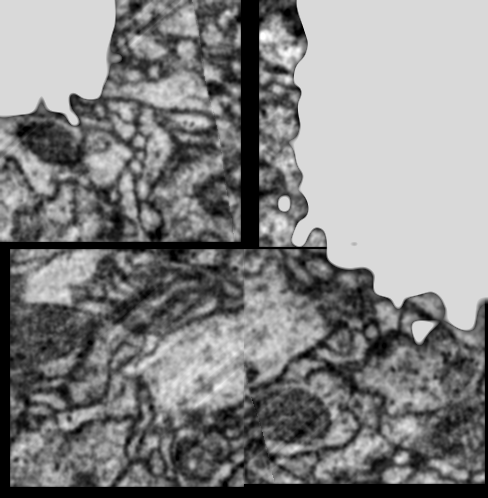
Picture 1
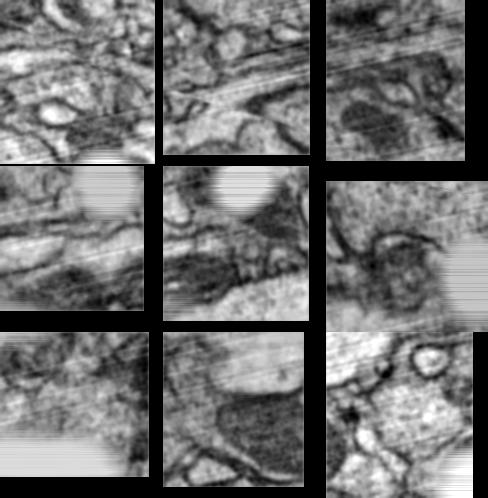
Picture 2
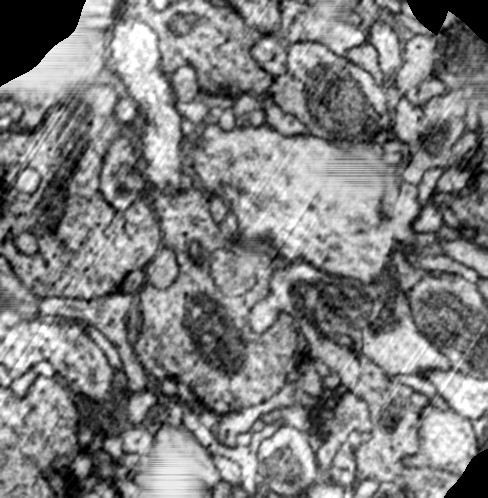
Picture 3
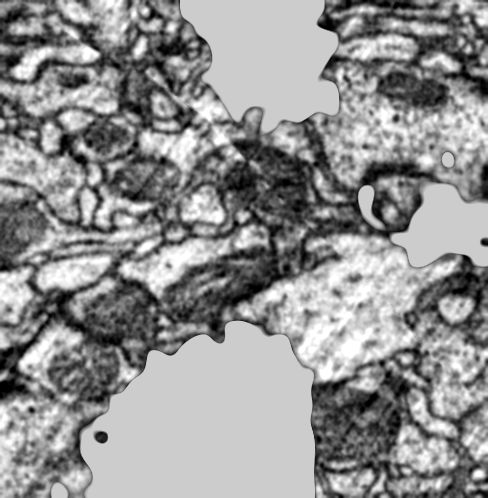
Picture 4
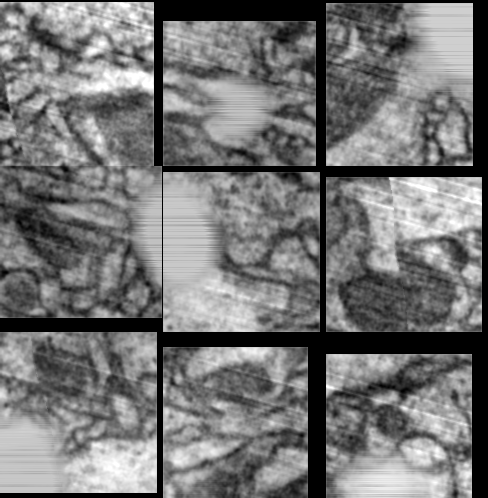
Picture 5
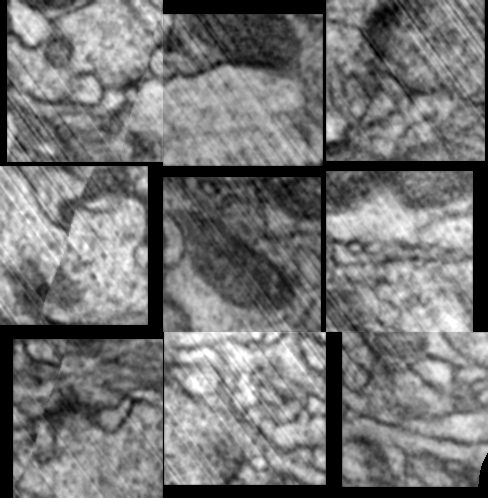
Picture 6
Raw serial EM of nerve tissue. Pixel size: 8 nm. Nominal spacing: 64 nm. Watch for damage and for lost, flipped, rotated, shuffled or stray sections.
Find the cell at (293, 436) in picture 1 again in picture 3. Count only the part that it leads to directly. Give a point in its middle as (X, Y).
(341, 102)

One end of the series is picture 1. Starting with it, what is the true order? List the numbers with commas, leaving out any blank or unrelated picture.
1, 3, 6, 2, 4, 5

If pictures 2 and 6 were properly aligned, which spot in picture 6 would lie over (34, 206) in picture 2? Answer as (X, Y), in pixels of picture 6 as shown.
(432, 277)

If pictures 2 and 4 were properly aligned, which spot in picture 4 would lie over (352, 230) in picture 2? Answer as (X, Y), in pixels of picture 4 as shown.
(348, 172)

